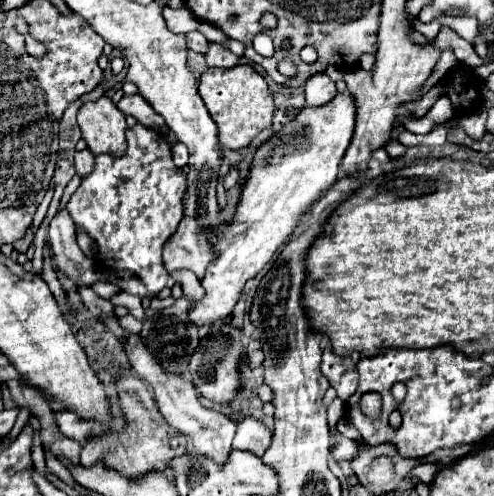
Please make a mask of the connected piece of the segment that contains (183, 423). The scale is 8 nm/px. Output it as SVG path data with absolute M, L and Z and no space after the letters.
M126 331L126 339L128 339L126 341L128 361L130 361L132 369L154 391L154 399L158 403L158 409L164 415L164 419L168 421L168 425L192 439L192 451L196 455L206 455L214 463L224 465L228 461L230 453L232 453L232 439L234 439L234 433L236 433L236 423L230 421L226 415L222 415L218 411L208 411L206 407L202 407L198 403L194 385L186 377L182 377L182 375L164 375L162 367L158 367L158 363L154 363L154 357L146 351L146 347L142 347L142 341L138 339L138 335L132 335L132 333Z

